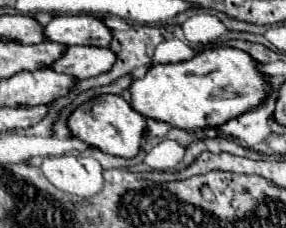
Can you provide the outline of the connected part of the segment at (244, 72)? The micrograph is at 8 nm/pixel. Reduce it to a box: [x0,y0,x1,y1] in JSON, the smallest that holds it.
[131,46,267,130]

